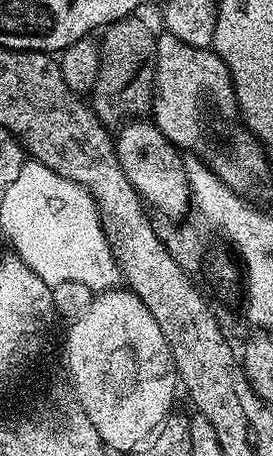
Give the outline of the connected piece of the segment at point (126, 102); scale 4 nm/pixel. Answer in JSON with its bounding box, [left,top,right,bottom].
[90,16,157,128]

